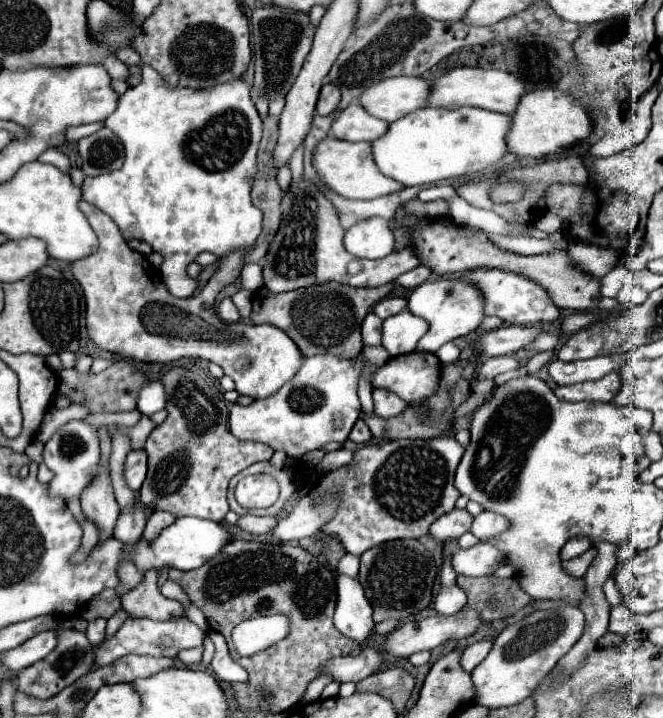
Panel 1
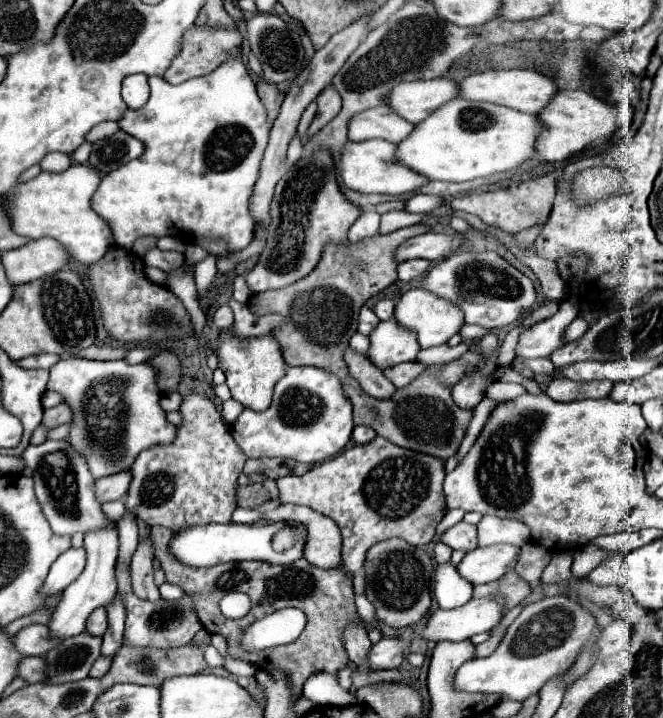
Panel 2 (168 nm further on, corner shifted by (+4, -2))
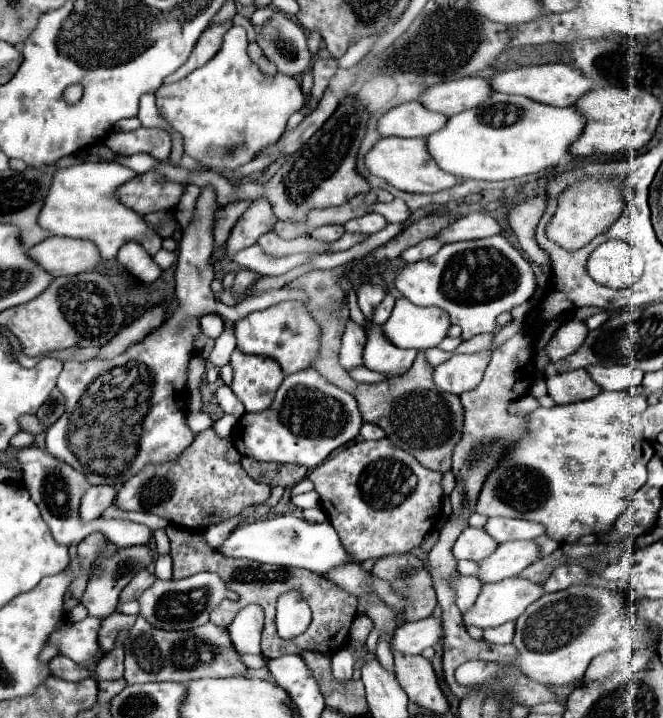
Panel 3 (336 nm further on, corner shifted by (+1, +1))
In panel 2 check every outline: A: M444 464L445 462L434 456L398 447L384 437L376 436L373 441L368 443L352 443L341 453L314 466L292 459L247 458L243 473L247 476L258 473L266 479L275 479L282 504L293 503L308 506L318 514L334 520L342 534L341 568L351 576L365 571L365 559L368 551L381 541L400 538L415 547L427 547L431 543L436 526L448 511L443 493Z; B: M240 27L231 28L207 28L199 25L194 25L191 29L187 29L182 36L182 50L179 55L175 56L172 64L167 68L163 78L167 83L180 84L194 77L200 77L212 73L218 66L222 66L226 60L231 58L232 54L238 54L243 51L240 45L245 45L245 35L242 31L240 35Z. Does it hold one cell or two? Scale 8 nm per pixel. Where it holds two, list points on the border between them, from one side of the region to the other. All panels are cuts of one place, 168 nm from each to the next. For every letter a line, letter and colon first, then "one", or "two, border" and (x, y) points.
A: two, border (313, 466), (304, 474), (290, 474), (275, 480)
B: one

